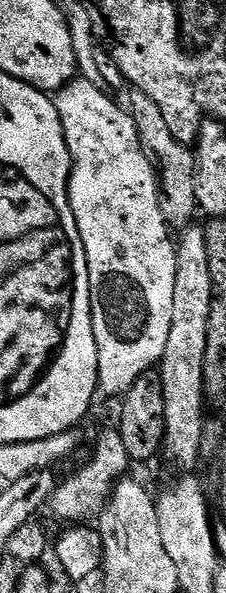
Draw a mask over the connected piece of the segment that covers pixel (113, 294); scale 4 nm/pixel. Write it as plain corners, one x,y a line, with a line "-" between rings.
75,77
57,91
53,96
54,108
62,122
66,144
70,150
70,204
76,217
76,225
80,229
80,237
84,241
84,253
88,261
88,277
90,278
90,308
92,309
92,325
98,350
98,385
101,394
125,396
140,376
153,372
161,364
164,357
164,345
168,345
168,332
172,329
172,296
176,289
176,243
172,238
171,228
166,226
164,213
160,213
160,197
158,196
158,174
148,161
144,149
140,145
140,137
136,133
136,125
130,112
118,107
102,92
97,83
81,77

